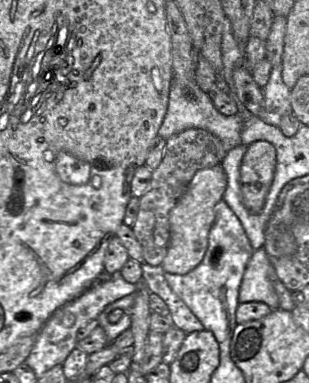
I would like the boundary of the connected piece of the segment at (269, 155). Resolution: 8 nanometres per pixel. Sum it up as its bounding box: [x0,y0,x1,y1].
[240,141,276,214]

